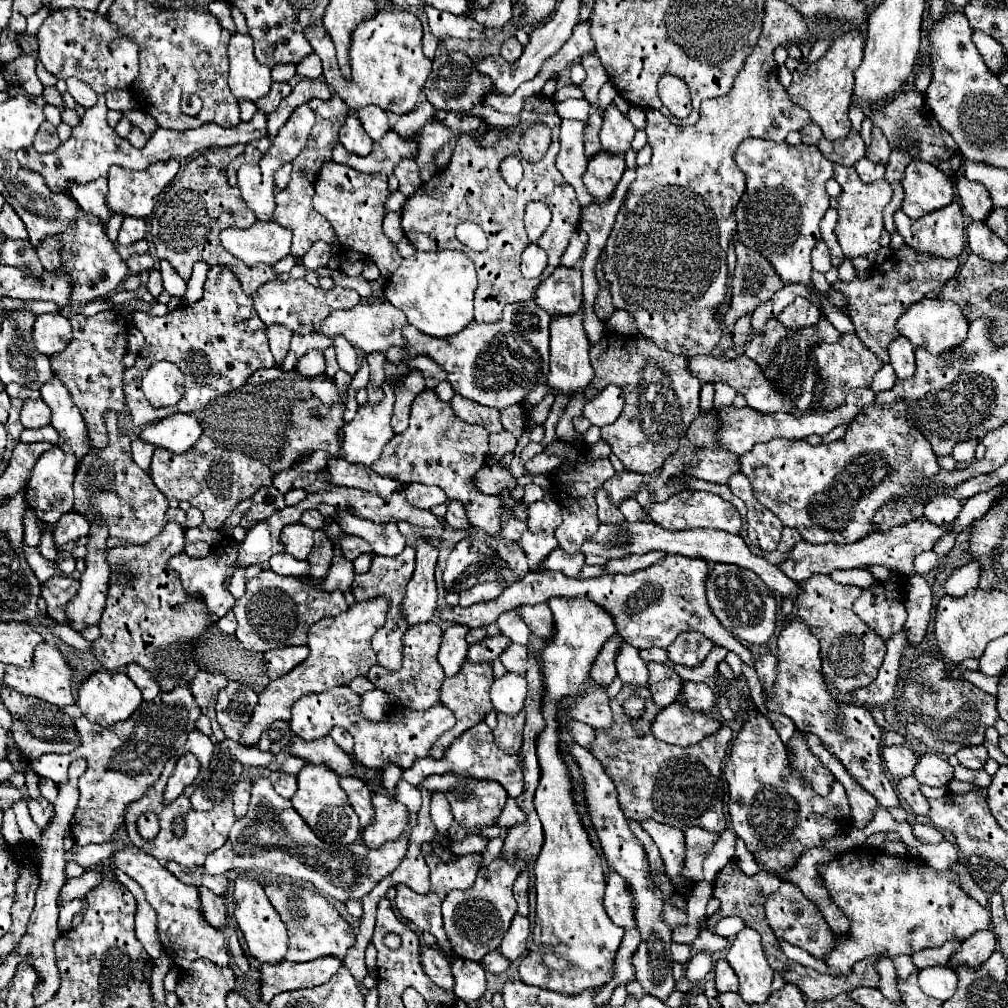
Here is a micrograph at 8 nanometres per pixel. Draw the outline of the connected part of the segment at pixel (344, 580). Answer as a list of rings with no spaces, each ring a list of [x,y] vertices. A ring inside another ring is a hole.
[[[334,545],[334,555],[332,555],[332,563],[330,569],[326,573],[326,577],[322,581],[318,581],[318,589],[332,593],[332,591],[348,591],[354,580],[354,567],[353,562],[348,561],[340,551],[338,545]]]

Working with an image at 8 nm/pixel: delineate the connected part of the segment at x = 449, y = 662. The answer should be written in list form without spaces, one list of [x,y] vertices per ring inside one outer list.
[[[450,625],[442,635],[442,643],[440,643],[440,651],[438,651],[438,663],[442,665],[442,669],[448,677],[456,675],[458,669],[462,667],[462,661],[466,659],[466,653],[468,653],[468,645],[464,639],[466,633],[468,633],[468,627]]]

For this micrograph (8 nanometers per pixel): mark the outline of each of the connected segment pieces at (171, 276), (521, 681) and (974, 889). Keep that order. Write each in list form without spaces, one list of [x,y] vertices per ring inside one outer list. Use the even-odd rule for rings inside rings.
[[[160,261],[160,273],[164,279],[164,289],[172,297],[182,297],[186,291],[186,281],[182,277],[178,277],[178,273],[174,273],[174,269],[168,261]]]
[[[506,673],[504,677],[500,677],[492,683],[490,699],[494,703],[496,713],[516,717],[524,709],[526,679],[514,675],[514,673]]]
[[[964,877],[960,879],[959,882],[961,888],[969,896],[977,900],[983,907],[986,907],[988,904],[988,899],[986,893],[977,885],[977,883],[970,877]]]

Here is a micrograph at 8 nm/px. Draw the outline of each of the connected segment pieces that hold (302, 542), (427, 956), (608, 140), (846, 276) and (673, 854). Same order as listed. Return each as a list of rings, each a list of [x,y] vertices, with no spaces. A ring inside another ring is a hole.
[[[298,523],[282,529],[282,543],[286,545],[286,553],[294,559],[308,559],[308,553],[312,549],[312,535],[314,531]]]
[[[420,947],[420,965],[424,973],[442,989],[452,989],[454,987],[454,977],[450,973],[450,965],[446,957],[432,947]]]
[[[616,105],[604,109],[604,123],[600,129],[602,149],[608,153],[626,153],[636,129],[628,117],[624,117]]]
[[[846,259],[846,261],[838,267],[838,281],[850,283],[850,281],[854,281],[854,277],[856,277],[856,273],[854,273],[854,269],[852,269],[852,263],[850,263],[850,259]]]
[[[644,819],[644,821],[640,821],[640,825],[654,839],[654,843],[658,845],[662,861],[664,861],[668,873],[674,875],[670,879],[676,883],[678,891],[688,893],[684,889],[690,889],[690,885],[680,877],[682,861],[684,861],[684,833],[680,829],[676,829],[676,827],[662,825],[662,823],[654,821],[654,819]]]

